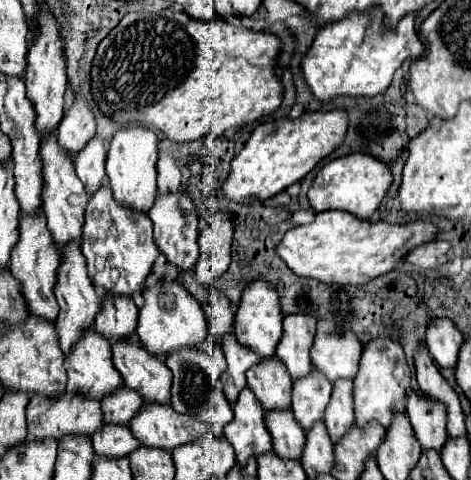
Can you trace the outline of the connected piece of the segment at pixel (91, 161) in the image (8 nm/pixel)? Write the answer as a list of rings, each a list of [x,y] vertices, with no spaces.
[[[92,137],[86,147],[82,147],[74,157],[76,173],[82,179],[86,191],[92,195],[106,177],[104,165],[106,165],[106,145],[100,137]]]

